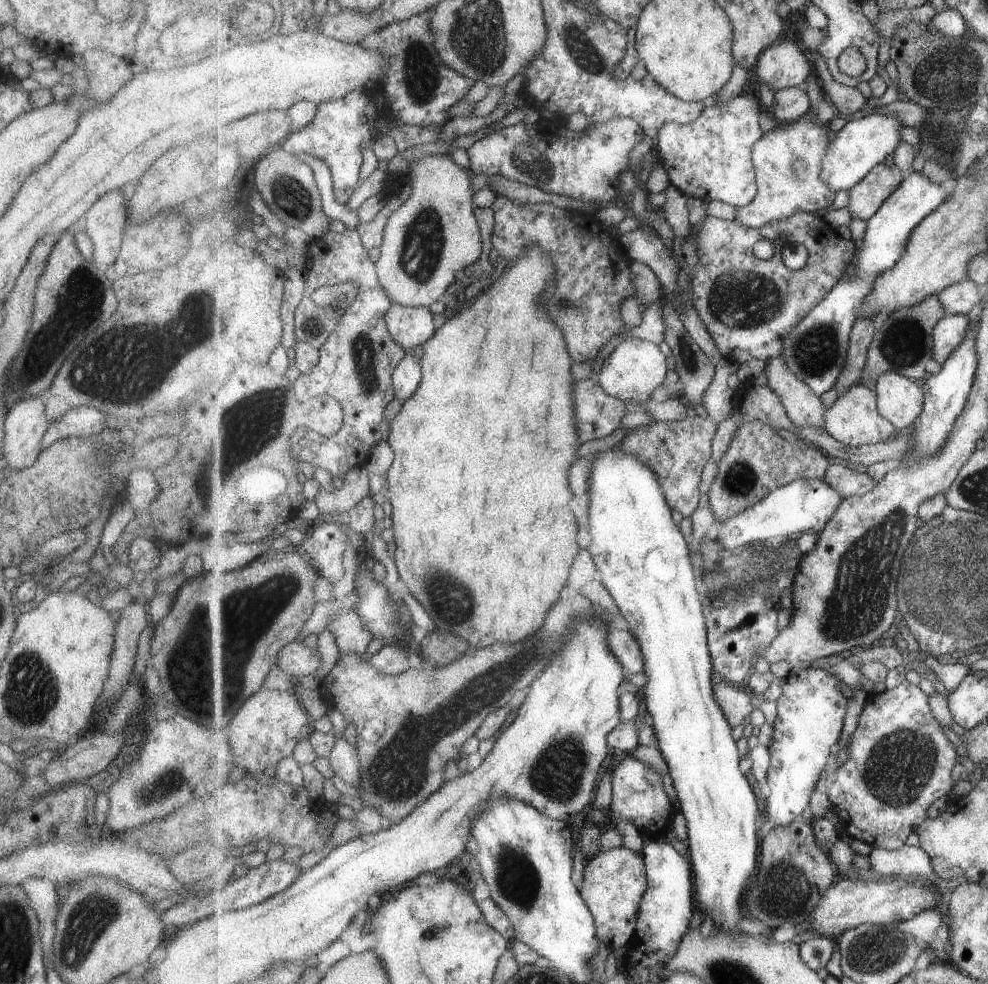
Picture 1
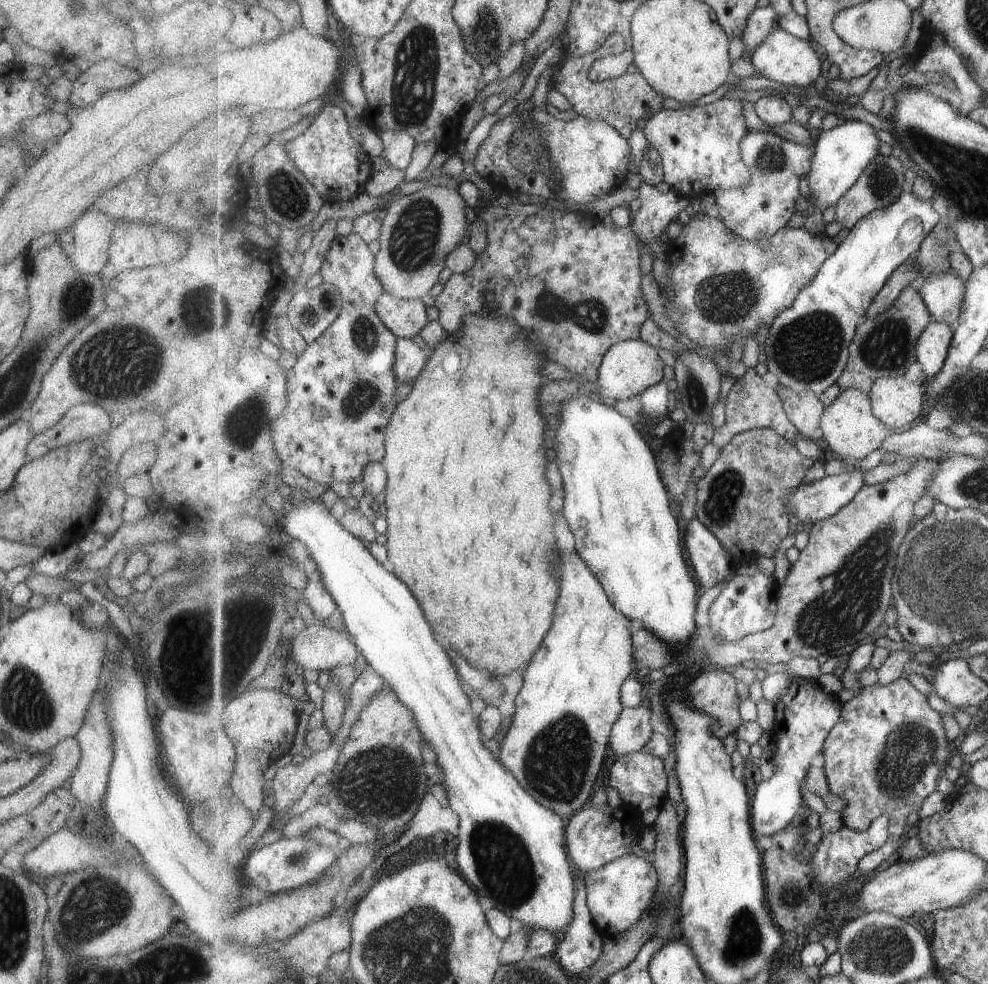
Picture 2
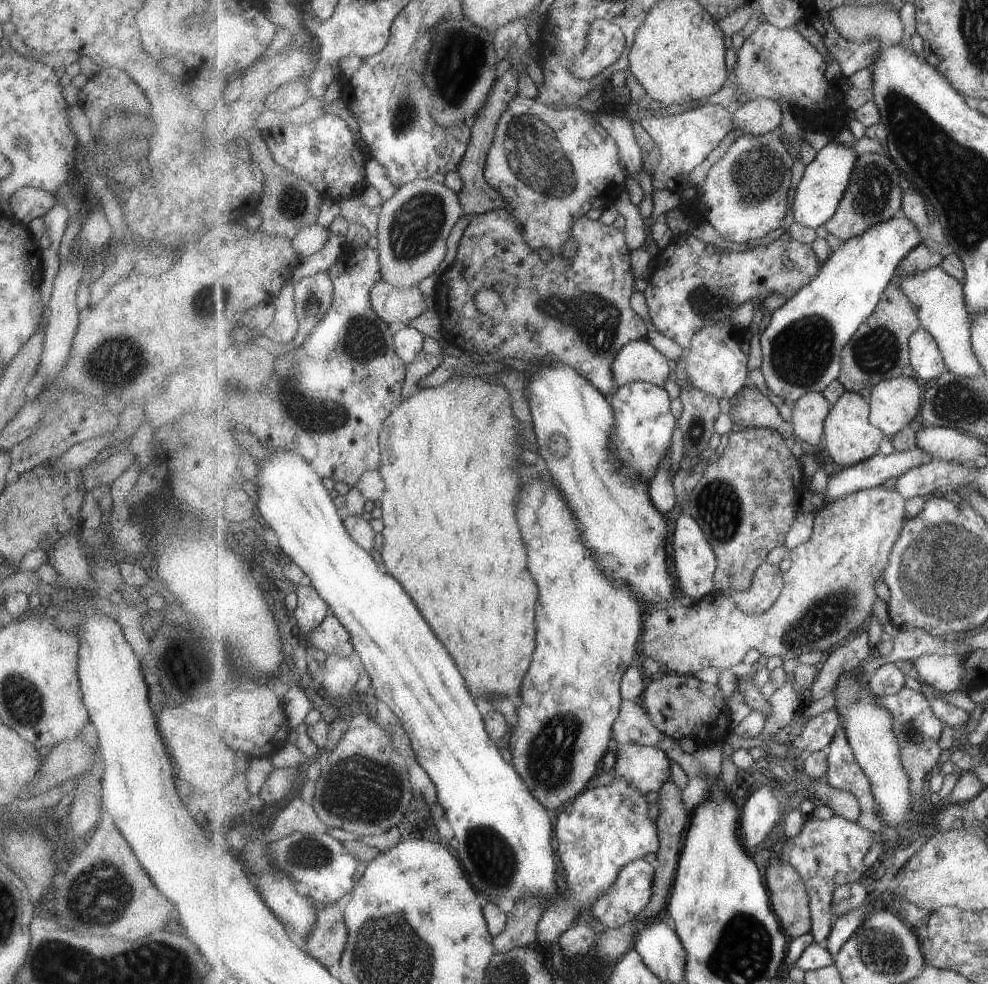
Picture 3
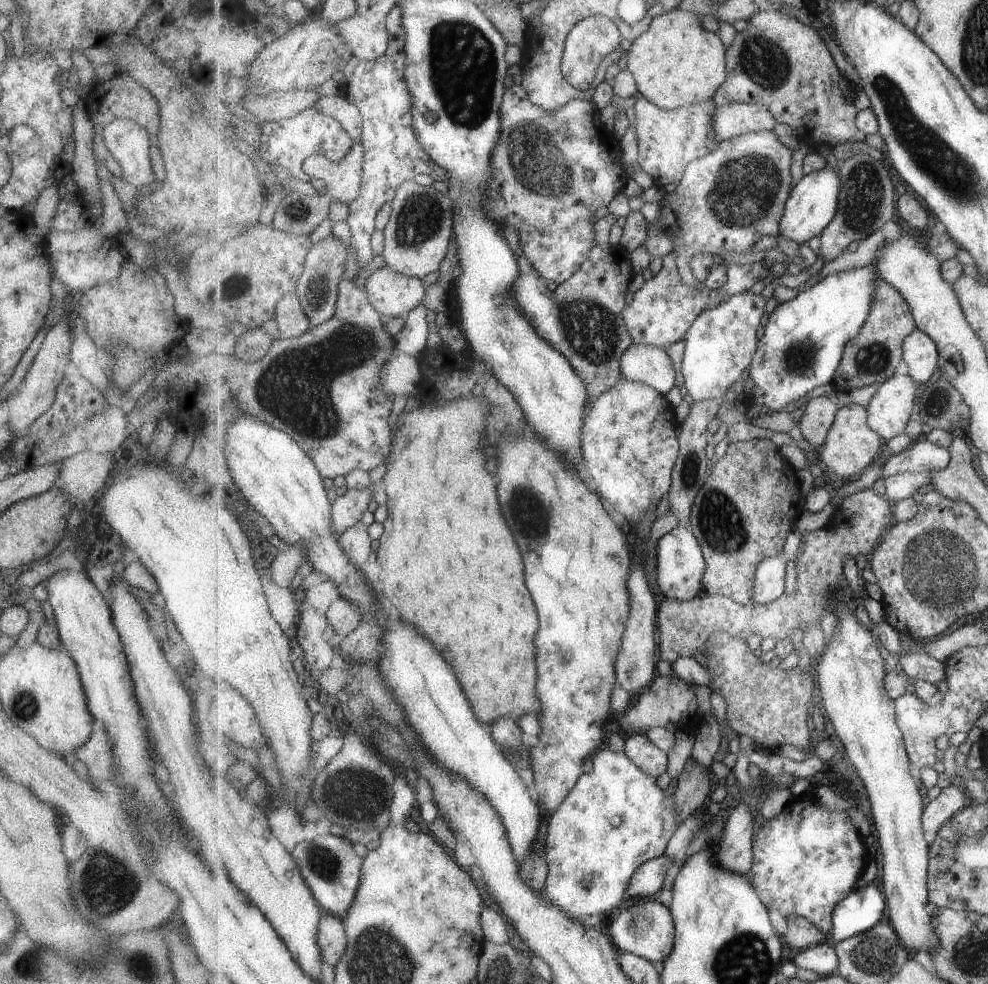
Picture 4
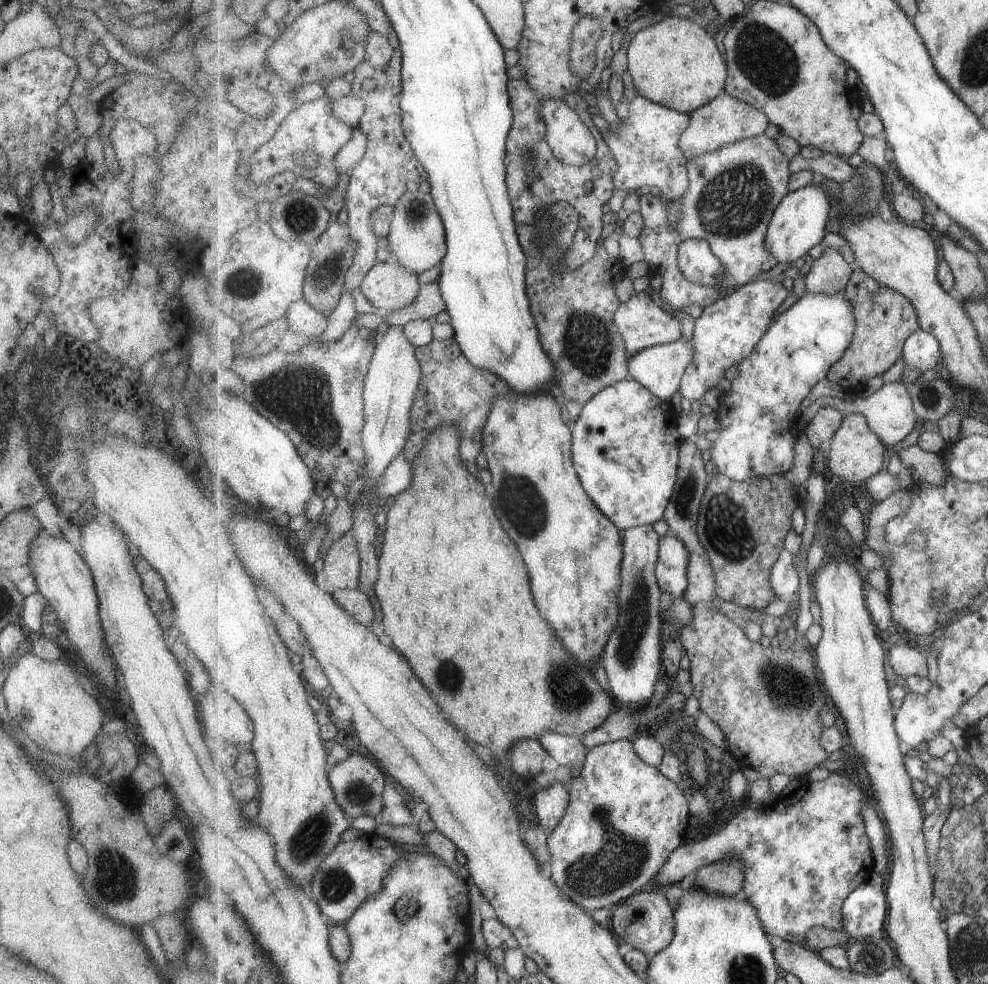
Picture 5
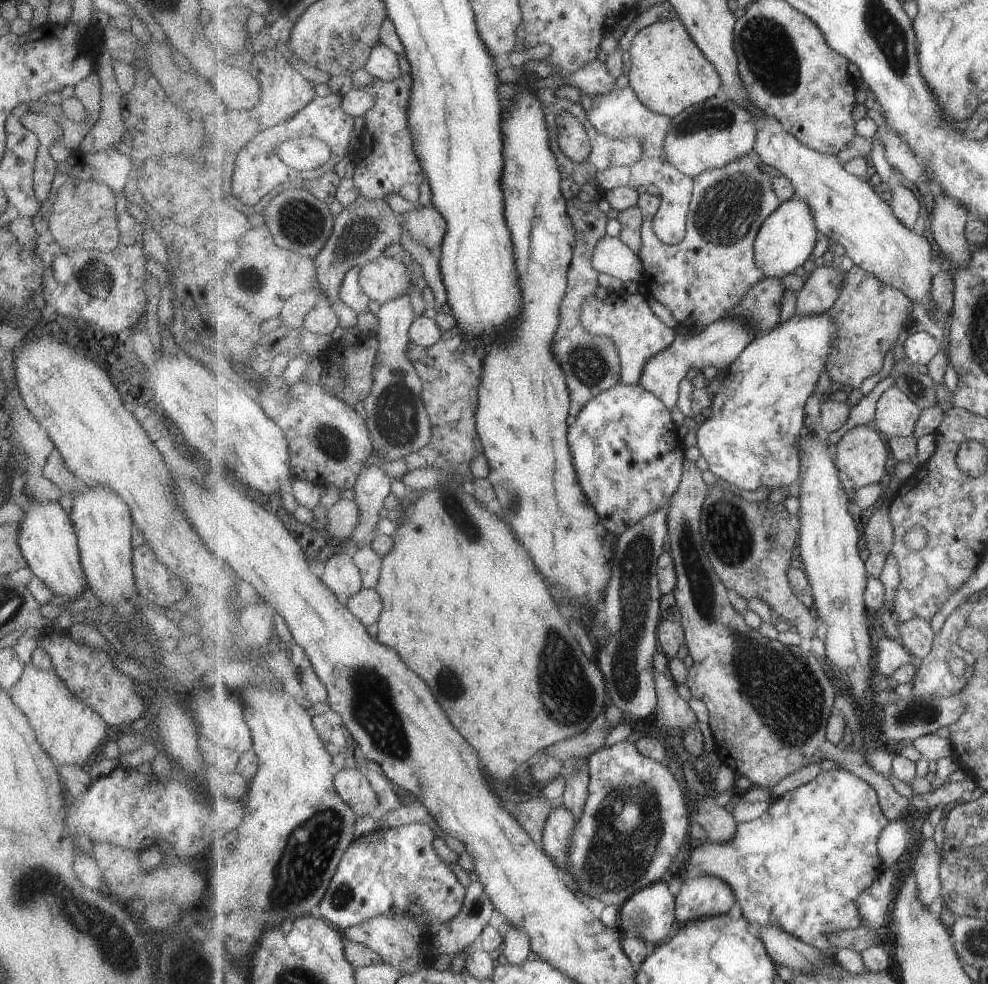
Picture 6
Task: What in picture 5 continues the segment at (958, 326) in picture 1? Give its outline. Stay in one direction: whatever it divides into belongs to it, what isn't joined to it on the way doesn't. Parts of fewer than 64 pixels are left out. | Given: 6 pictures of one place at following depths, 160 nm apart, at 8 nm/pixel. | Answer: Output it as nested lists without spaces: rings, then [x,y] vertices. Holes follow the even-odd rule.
[[[922,329],[908,339],[902,356],[904,363],[911,364],[913,368],[919,368],[924,372],[944,361],[939,340],[931,332]]]

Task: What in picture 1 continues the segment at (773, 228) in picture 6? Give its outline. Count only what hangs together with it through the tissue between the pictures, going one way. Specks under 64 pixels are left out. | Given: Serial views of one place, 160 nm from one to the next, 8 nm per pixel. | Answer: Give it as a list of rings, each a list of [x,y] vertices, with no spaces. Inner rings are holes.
[[[873,113],[858,120],[851,120],[835,135],[826,150],[822,177],[833,190],[851,190],[881,164],[901,144],[903,122],[895,116]]]

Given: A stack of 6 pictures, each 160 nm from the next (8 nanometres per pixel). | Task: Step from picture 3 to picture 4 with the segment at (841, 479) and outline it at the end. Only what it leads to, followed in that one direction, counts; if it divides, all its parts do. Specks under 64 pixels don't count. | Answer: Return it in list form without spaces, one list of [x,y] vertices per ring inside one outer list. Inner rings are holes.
[[[917,439],[903,452],[893,455],[883,467],[883,478],[904,472],[942,471],[949,466],[952,449],[940,447],[929,440]]]

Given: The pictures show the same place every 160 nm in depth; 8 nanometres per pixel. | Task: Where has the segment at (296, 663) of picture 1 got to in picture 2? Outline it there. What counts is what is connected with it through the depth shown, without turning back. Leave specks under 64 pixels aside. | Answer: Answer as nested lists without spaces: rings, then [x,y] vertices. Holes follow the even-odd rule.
[[[320,623],[298,632],[291,656],[303,668],[329,672],[337,666],[353,665],[359,658],[359,648],[345,630]]]

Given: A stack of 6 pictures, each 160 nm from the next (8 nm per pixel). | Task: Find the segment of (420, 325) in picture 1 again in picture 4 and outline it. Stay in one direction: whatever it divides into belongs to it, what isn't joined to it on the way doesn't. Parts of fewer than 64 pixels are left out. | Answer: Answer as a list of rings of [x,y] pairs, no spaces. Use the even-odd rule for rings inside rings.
[[[389,266],[371,271],[365,288],[369,300],[384,319],[407,317],[427,294],[427,284],[420,278],[397,274]]]

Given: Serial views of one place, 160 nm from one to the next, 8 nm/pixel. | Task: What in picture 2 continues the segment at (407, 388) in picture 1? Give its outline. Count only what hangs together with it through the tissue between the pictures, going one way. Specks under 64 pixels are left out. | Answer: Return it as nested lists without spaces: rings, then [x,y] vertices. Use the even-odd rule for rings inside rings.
[[[398,339],[396,348],[395,374],[398,385],[413,383],[419,378],[429,356],[411,339]]]

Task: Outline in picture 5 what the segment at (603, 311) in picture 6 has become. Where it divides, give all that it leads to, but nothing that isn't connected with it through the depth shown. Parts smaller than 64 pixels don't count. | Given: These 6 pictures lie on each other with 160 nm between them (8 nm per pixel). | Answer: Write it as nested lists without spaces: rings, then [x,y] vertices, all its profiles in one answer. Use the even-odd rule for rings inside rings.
[[[647,291],[634,293],[627,302],[622,303],[613,320],[615,320],[615,324],[617,324],[617,328],[625,340],[629,361],[635,354],[641,353],[641,350],[673,343],[681,338],[681,320],[674,313],[665,312],[657,304],[657,296],[649,296]]]

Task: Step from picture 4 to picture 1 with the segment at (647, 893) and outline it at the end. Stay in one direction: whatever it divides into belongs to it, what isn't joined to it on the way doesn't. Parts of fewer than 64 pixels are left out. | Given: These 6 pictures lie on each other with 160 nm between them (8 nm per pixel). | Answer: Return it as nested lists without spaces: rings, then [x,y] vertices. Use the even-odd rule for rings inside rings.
[[[620,846],[597,852],[577,872],[580,893],[596,918],[598,937],[607,950],[627,947],[637,932],[638,906],[649,888],[648,870],[642,853]]]

